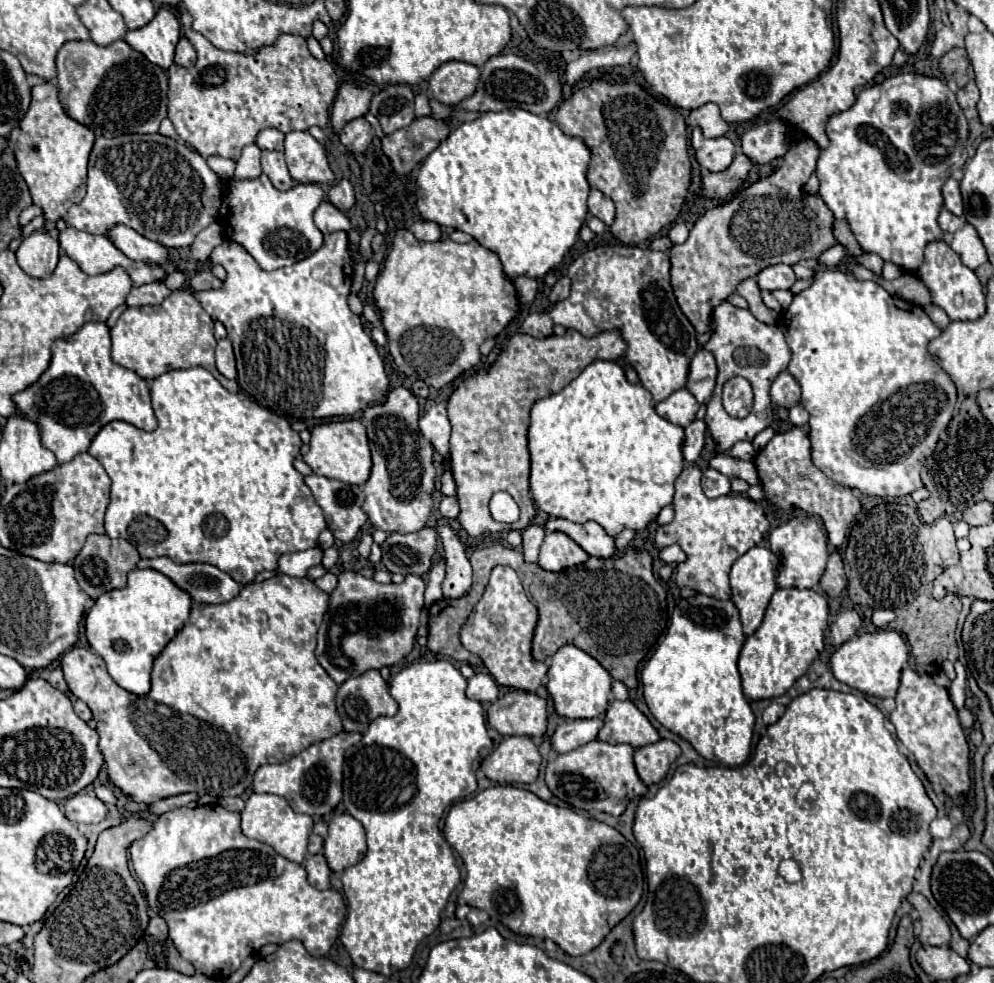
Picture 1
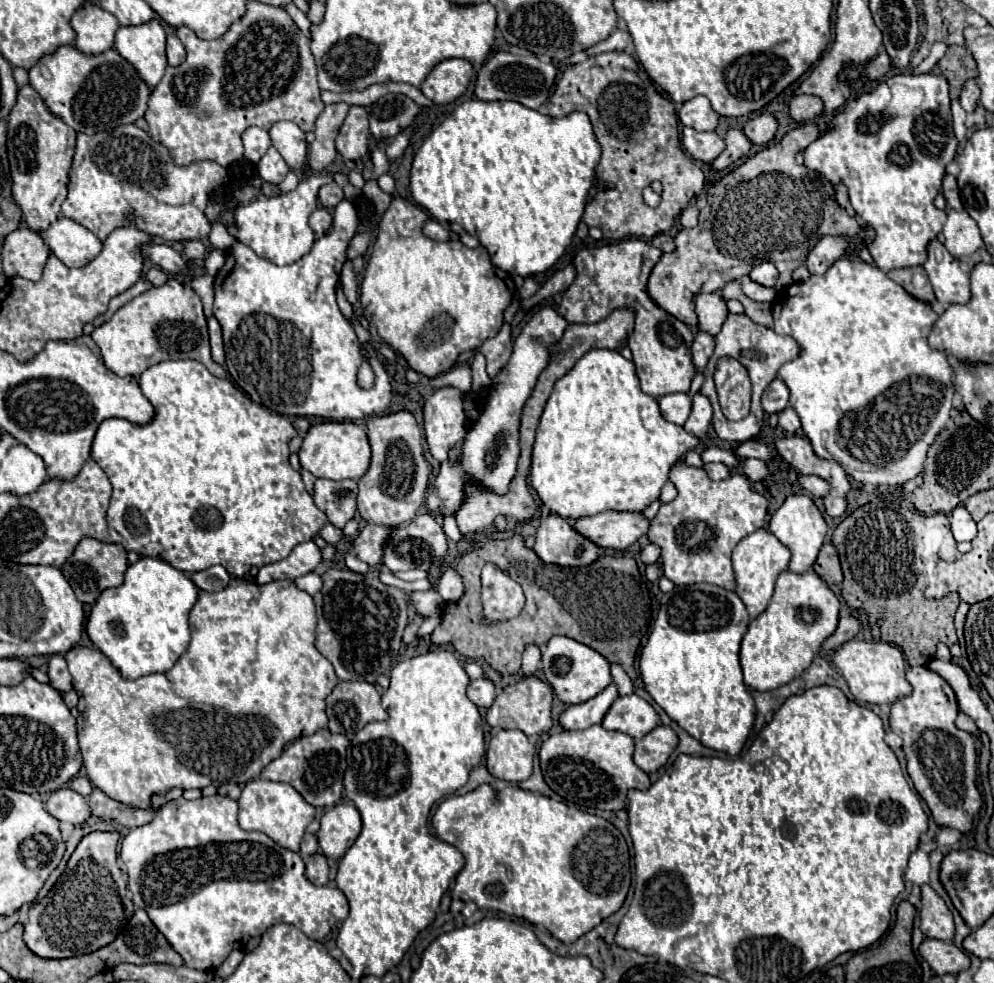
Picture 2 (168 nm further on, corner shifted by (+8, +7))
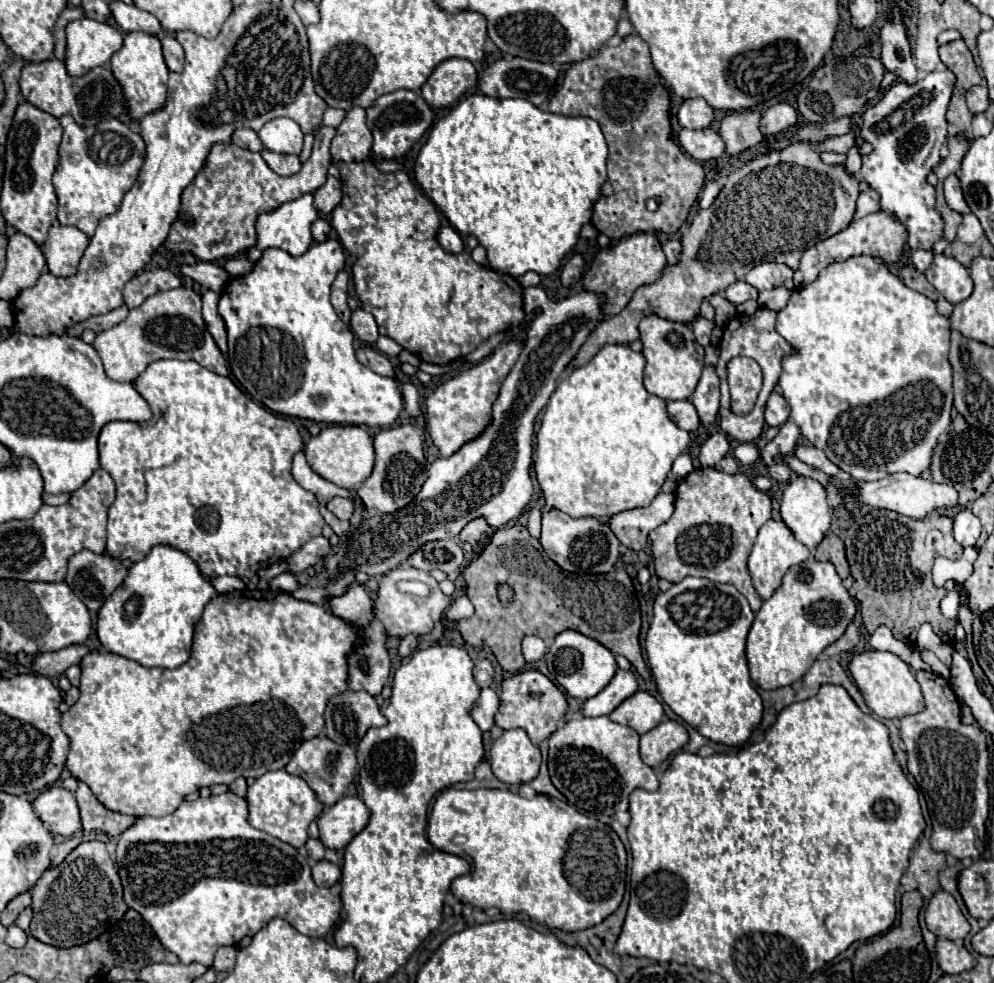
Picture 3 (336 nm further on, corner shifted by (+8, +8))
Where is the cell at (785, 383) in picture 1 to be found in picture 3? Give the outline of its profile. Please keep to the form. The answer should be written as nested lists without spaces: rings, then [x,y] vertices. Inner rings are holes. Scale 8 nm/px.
[[[772,392],[768,404],[766,404],[766,424],[768,426],[782,426],[790,416],[790,406],[786,404],[786,400],[778,394]]]

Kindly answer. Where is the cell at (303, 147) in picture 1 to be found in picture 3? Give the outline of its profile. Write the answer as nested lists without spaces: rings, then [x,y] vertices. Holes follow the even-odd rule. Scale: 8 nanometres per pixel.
[[[274,118],[266,122],[258,132],[264,150],[280,154],[300,154],[304,134],[300,126],[290,118]]]

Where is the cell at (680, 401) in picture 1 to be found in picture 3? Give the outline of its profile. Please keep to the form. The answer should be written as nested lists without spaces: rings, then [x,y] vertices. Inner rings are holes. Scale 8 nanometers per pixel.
[[[690,400],[668,402],[668,414],[674,420],[674,424],[686,432],[696,432],[700,428],[698,412]]]

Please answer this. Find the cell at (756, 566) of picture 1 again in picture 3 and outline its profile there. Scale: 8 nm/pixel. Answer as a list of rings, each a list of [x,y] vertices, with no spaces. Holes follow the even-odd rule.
[[[768,520],[760,528],[756,544],[754,544],[754,548],[750,552],[750,558],[748,558],[748,568],[750,568],[752,580],[754,580],[754,586],[760,594],[760,598],[768,600],[774,594],[774,590],[780,586],[782,576],[786,574],[786,570],[794,564],[800,564],[800,562],[808,560],[808,558],[810,558],[810,550],[794,538],[794,532],[782,520]]]

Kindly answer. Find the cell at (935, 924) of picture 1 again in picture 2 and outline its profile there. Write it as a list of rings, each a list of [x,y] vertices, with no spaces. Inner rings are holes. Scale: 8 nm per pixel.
[[[920,885],[920,891],[922,891],[920,931],[924,933],[924,937],[950,941],[954,937],[954,921],[944,899],[938,897],[930,889],[930,885]]]

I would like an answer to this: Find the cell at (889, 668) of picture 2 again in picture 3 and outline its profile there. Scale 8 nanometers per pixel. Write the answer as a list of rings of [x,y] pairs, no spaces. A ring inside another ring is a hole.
[[[868,650],[862,654],[856,654],[850,662],[850,672],[856,680],[856,686],[860,688],[866,704],[870,710],[874,710],[880,718],[904,718],[908,714],[918,714],[924,710],[924,698],[920,692],[920,686],[916,682],[914,672],[910,666],[906,666],[904,660],[900,660],[892,652],[876,652]]]

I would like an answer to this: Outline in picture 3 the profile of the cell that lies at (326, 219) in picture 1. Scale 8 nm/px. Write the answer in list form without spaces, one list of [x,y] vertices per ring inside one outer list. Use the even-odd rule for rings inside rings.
[[[318,218],[318,220],[312,224],[312,236],[314,236],[314,242],[324,242],[324,240],[328,238],[328,232],[330,232],[328,220]]]

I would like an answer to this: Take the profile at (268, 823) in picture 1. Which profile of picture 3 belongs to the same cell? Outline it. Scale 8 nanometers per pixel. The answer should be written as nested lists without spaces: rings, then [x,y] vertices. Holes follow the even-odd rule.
[[[274,770],[266,772],[260,778],[256,778],[248,786],[248,810],[250,810],[250,824],[258,830],[268,832],[270,836],[276,836],[294,848],[304,848],[308,840],[308,826],[318,814],[322,812],[322,802],[316,798],[314,790],[306,784],[304,778],[288,774],[286,770]]]

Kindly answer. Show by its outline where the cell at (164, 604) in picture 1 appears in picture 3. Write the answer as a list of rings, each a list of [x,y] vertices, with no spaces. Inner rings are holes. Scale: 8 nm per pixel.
[[[154,546],[152,552],[130,568],[122,586],[104,602],[98,612],[96,632],[102,646],[118,656],[142,666],[178,668],[192,652],[194,626],[200,622],[204,606],[218,592],[202,576],[196,562],[172,546]]]

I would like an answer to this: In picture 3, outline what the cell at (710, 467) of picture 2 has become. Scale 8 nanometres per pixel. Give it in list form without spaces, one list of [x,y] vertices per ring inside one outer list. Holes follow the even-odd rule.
[[[724,456],[724,458],[722,458],[718,464],[716,464],[716,470],[726,472],[726,474],[736,474],[736,472],[738,472],[736,458],[734,458],[734,456]]]

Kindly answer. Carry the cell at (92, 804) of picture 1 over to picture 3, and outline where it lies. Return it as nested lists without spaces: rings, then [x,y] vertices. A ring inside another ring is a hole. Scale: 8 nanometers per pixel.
[[[50,786],[38,794],[32,802],[36,816],[48,826],[54,834],[72,836],[82,830],[76,798],[72,792],[62,786]]]

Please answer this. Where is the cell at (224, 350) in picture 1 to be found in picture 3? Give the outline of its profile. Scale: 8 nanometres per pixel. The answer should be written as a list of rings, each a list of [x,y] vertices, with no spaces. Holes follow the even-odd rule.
[[[212,290],[204,292],[204,296],[202,296],[202,302],[204,302],[202,316],[204,316],[204,322],[208,326],[208,332],[216,340],[218,348],[226,354],[226,350],[228,350],[226,348],[226,326],[224,326],[222,316],[218,314],[218,300],[220,300],[220,296],[216,292],[212,292]]]

